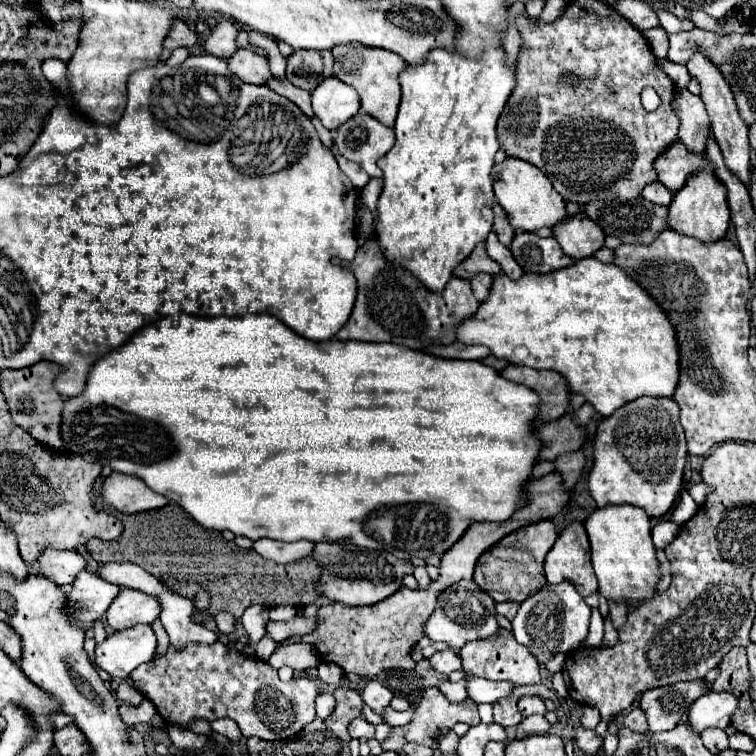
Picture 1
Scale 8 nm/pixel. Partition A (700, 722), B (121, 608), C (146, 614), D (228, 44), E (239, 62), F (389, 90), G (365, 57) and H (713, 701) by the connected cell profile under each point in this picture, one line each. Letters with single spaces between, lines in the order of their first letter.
A H
B C
D
E
F G

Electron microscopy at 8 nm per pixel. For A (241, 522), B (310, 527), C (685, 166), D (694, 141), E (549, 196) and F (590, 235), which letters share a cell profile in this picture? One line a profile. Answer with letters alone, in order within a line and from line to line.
A B
C
D
E
F

